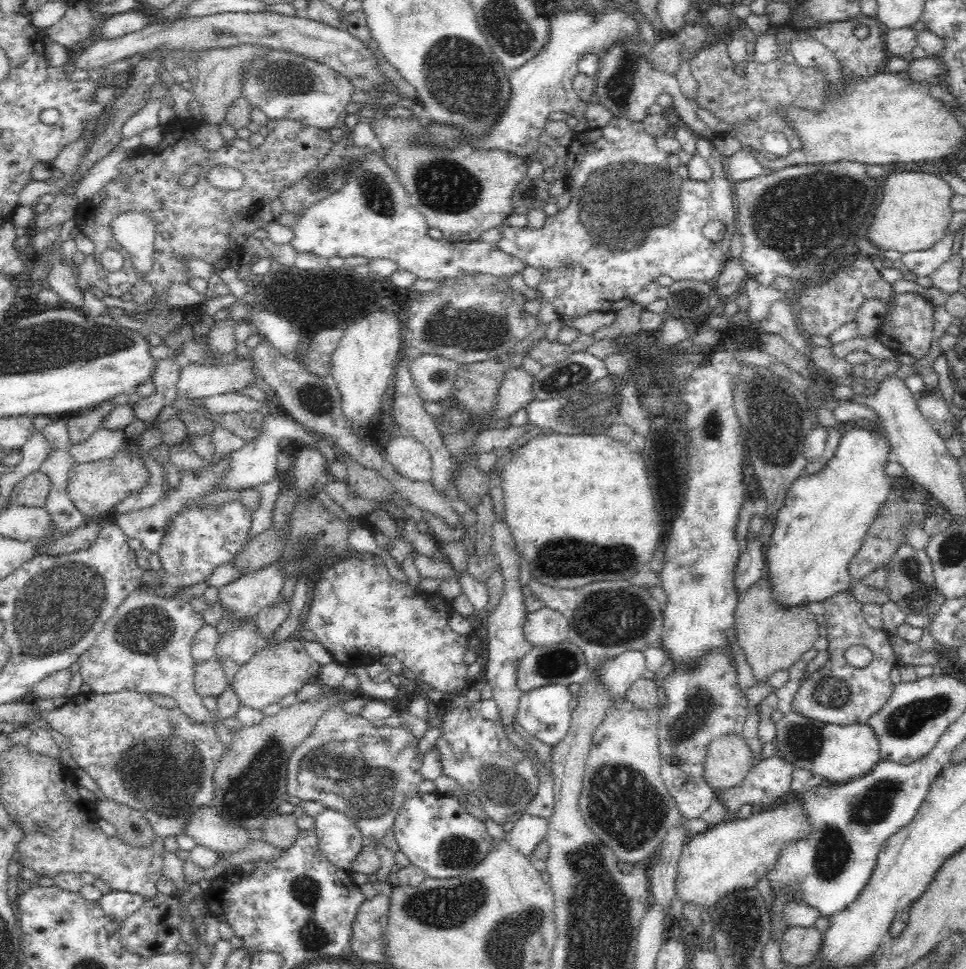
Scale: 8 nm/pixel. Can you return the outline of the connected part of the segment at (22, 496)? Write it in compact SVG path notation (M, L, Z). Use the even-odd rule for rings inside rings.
M40 469L26 475L10 490L11 504L27 507L44 507L50 492L50 477Z

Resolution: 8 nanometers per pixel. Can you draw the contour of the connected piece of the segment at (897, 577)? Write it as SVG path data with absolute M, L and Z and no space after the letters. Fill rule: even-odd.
M907 542L898 546L896 556L890 560L887 570L887 586L889 600L896 603L898 608L906 615L936 615L944 603L944 595L935 588L935 580L930 557L924 549L916 549Z

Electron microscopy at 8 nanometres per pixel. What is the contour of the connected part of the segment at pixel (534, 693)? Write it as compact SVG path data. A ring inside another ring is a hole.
M546 684L546 686L534 688L521 695L517 708L517 722L536 740L554 748L563 740L569 730L572 711L568 704L572 698L574 695L566 685Z

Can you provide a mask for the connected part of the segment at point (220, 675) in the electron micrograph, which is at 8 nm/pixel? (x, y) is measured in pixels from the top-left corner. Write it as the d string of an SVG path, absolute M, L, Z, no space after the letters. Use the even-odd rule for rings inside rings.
M215 658L202 662L200 665L195 664L193 684L200 697L212 696L218 698L228 688L229 680L221 664Z

